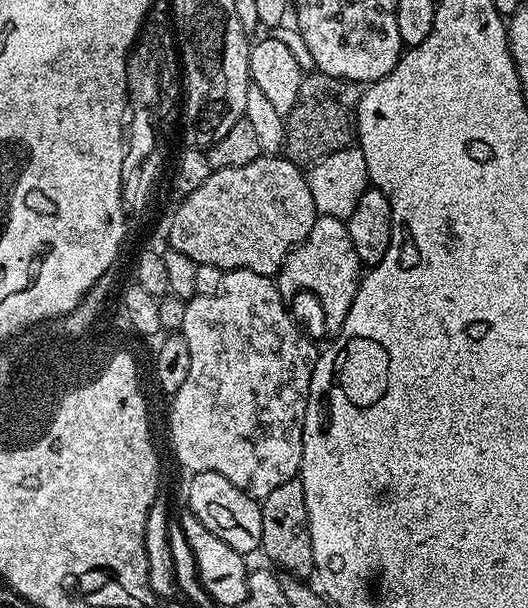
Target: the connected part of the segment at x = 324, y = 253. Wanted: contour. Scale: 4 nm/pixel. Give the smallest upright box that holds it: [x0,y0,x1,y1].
[278,216,362,334]

